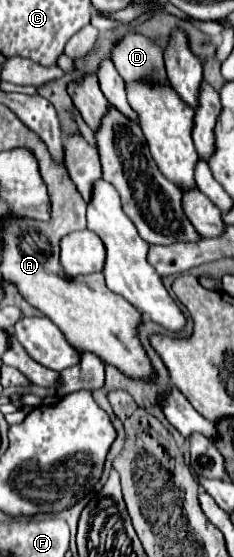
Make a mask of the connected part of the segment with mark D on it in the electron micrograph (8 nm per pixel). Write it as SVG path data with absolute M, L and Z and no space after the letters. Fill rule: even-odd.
M126 33L122 35L114 49L112 61L116 71L124 81L138 81L138 79L164 79L164 59L162 49L150 39L140 33Z

